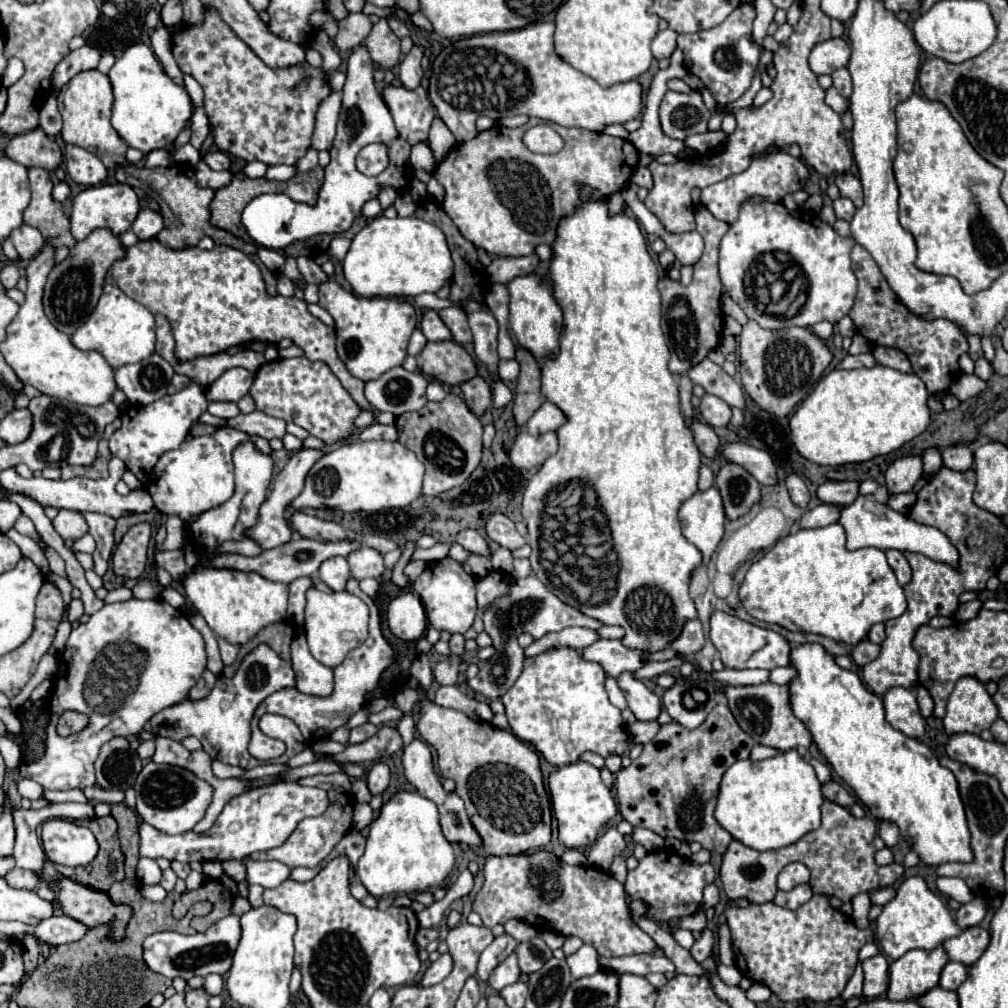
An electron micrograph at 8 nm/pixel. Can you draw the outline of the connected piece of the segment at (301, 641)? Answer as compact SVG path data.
M298 634L290 646L292 652L292 668L296 674L296 688L304 694L328 696L334 688L332 670L320 664L308 650L306 636Z

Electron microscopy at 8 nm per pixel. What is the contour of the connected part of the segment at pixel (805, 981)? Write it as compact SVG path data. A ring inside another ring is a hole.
M816 894L798 910L786 910L776 906L774 902L766 904L748 904L746 908L738 908L728 904L726 910L728 928L732 934L732 950L736 956L736 966L748 980L768 986L782 1002L828 1002L842 994L844 986L848 984L854 968L858 964L858 950L866 942L874 942L874 932L870 928L860 930L854 926L852 918L842 914L840 910L830 906L828 896Z

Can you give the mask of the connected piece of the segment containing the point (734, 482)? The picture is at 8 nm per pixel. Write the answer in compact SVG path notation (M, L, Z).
M724 464L716 476L716 486L722 494L728 520L736 520L760 500L760 484L738 464Z

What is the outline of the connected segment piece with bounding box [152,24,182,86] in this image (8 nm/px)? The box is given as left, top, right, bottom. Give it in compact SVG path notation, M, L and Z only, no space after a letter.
M160 24L160 26L154 30L154 34L152 34L152 50L154 50L154 54L158 56L158 60L162 62L166 74L168 74L176 84L182 86L182 72L180 72L180 68L178 68L178 64L176 64L172 52L170 52L170 32L168 32L162 24Z

